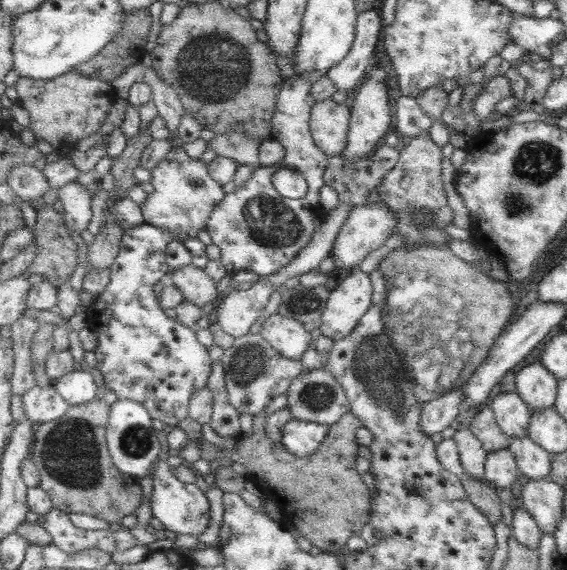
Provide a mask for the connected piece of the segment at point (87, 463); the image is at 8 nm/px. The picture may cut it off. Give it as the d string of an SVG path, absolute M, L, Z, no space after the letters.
M96 398L85 405L71 405L69 411L59 419L36 425L31 458L39 467L40 486L49 493L54 508L67 514L86 514L117 527L123 517L137 511L144 499L143 489L139 485L140 479L122 473L113 462L107 438L111 411L112 406L107 401Z

